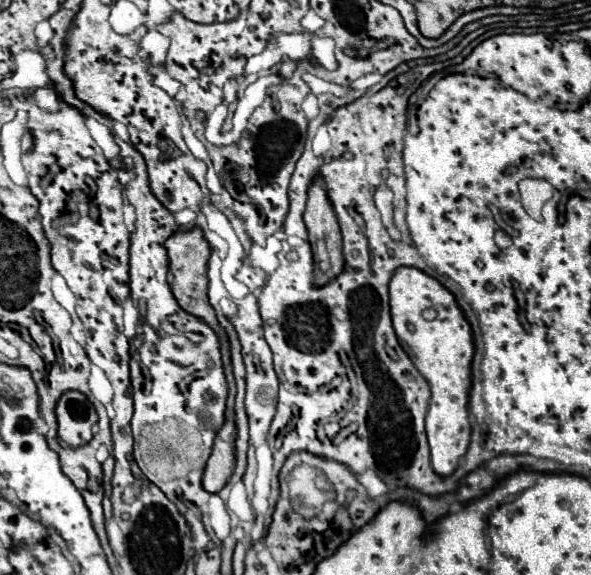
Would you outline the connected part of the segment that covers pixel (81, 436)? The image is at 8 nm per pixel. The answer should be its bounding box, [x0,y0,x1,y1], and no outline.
[57,390,99,446]

